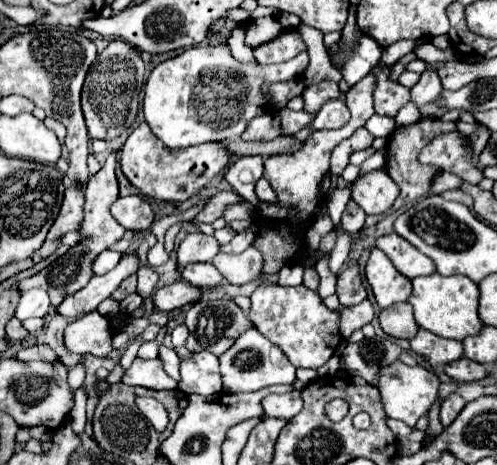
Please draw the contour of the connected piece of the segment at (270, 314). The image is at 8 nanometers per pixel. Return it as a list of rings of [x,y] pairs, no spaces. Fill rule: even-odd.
[[[261,282],[251,294],[251,312],[249,320],[255,328],[267,336],[273,344],[277,344],[285,356],[291,360],[295,368],[319,368],[323,366],[341,344],[341,310],[329,310],[321,296],[309,288],[295,286],[285,288],[279,284]]]

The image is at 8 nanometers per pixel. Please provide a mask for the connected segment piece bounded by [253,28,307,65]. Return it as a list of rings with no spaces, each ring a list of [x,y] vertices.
[[[285,28],[281,36],[257,46],[253,50],[257,62],[260,64],[270,64],[272,62],[286,62],[289,58],[295,58],[297,54],[305,52],[307,46],[303,38],[299,36],[297,28]]]

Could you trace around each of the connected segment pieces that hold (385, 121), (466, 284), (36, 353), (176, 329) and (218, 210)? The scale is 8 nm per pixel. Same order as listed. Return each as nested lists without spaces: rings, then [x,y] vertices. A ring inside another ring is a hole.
[[[375,114],[371,120],[367,120],[365,128],[367,128],[373,136],[377,136],[377,138],[387,138],[387,136],[391,136],[393,130],[395,130],[395,118],[385,118],[385,116],[377,116],[377,114]]]
[[[437,272],[429,276],[419,276],[411,280],[413,292],[409,296],[409,304],[415,310],[415,320],[421,328],[453,340],[463,340],[471,334],[477,334],[481,330],[481,320],[477,316],[477,300],[479,300],[479,288],[473,280],[465,276],[441,276]]]
[[[35,344],[35,346],[27,346],[21,348],[17,352],[17,360],[57,360],[57,354],[47,346],[47,344]]]
[[[177,324],[177,326],[173,326],[173,330],[171,330],[171,338],[173,338],[173,348],[181,348],[181,346],[185,346],[185,342],[187,342],[187,338],[189,338],[189,330],[187,330],[187,326],[185,326],[185,324]]]
[[[217,192],[217,194],[209,200],[209,204],[197,214],[195,220],[199,220],[199,222],[209,222],[209,224],[211,224],[213,220],[221,218],[225,206],[235,204],[235,202],[243,202],[243,198],[237,196],[237,194],[233,194],[233,192]]]

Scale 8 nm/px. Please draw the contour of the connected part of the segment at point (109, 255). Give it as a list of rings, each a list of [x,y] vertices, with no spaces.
[[[105,250],[105,252],[101,252],[101,254],[93,260],[91,270],[97,275],[107,274],[119,260],[121,260],[121,254],[111,252],[111,250]]]

